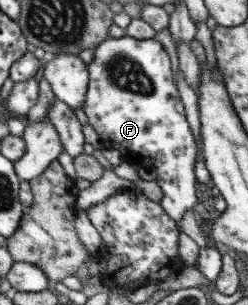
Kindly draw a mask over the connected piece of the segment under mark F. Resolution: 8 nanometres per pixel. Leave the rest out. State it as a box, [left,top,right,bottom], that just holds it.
[81,35,198,224]

